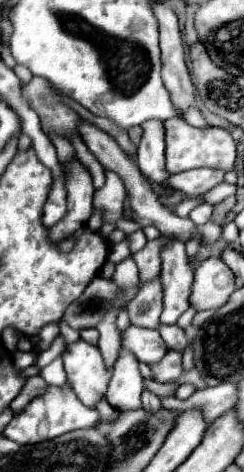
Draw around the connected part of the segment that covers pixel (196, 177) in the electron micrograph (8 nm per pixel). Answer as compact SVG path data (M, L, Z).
M201 167L201 169L191 169L191 171L169 175L165 183L171 189L183 191L187 195L199 195L199 193L205 193L205 191L213 189L221 181L223 181L223 171L221 169Z

